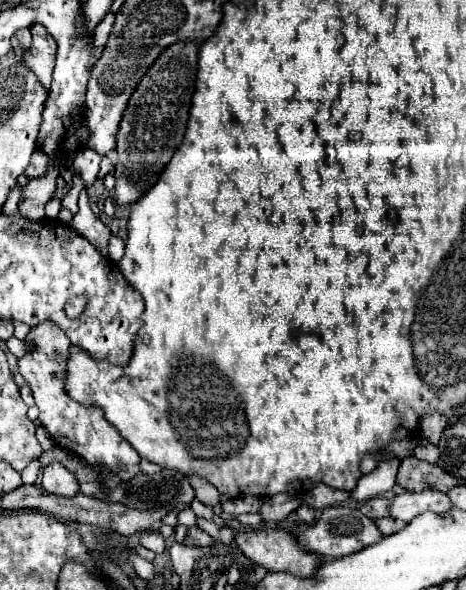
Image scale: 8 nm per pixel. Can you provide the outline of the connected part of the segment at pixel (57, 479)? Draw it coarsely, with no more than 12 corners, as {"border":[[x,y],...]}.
{"border":[[60,463],[42,469],[48,493],[72,497],[78,481]]}

